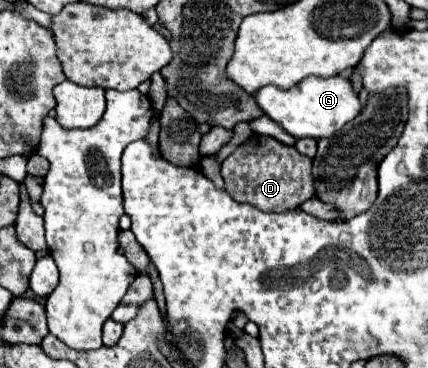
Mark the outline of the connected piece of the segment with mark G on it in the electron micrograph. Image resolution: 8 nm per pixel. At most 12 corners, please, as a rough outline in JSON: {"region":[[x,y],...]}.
{"region":[[350,78],[264,86],[256,102],[294,138],[332,136],[362,110]]}

